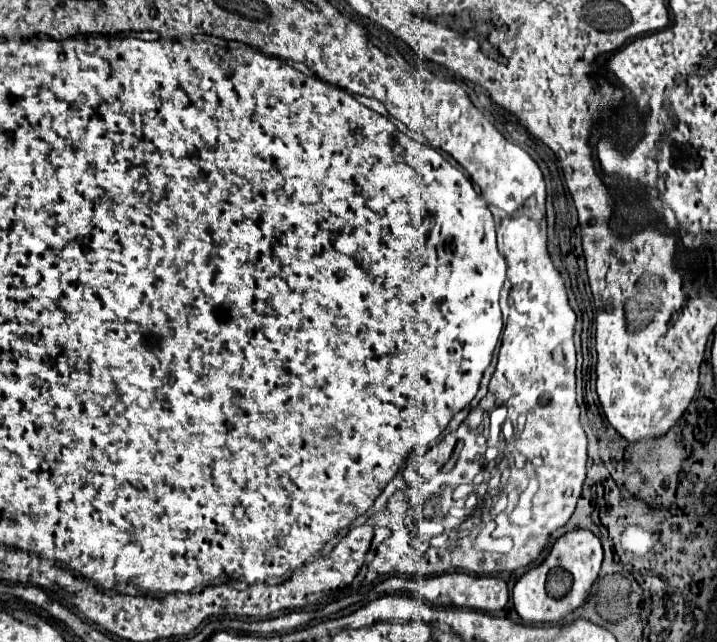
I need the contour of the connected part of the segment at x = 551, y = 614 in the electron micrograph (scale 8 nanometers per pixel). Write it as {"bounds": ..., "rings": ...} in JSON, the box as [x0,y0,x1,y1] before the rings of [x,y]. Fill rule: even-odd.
{"bounds":[512,529,602,623],"rings":[[[574,529],[564,533],[554,541],[548,557],[538,567],[524,573],[514,585],[514,593],[512,593],[514,609],[528,623],[560,621],[564,615],[568,615],[568,611],[574,611],[586,601],[590,587],[598,577],[600,563],[602,563],[602,545],[592,531]],[[558,567],[568,571],[572,579],[560,579],[560,571],[554,571]]]}

